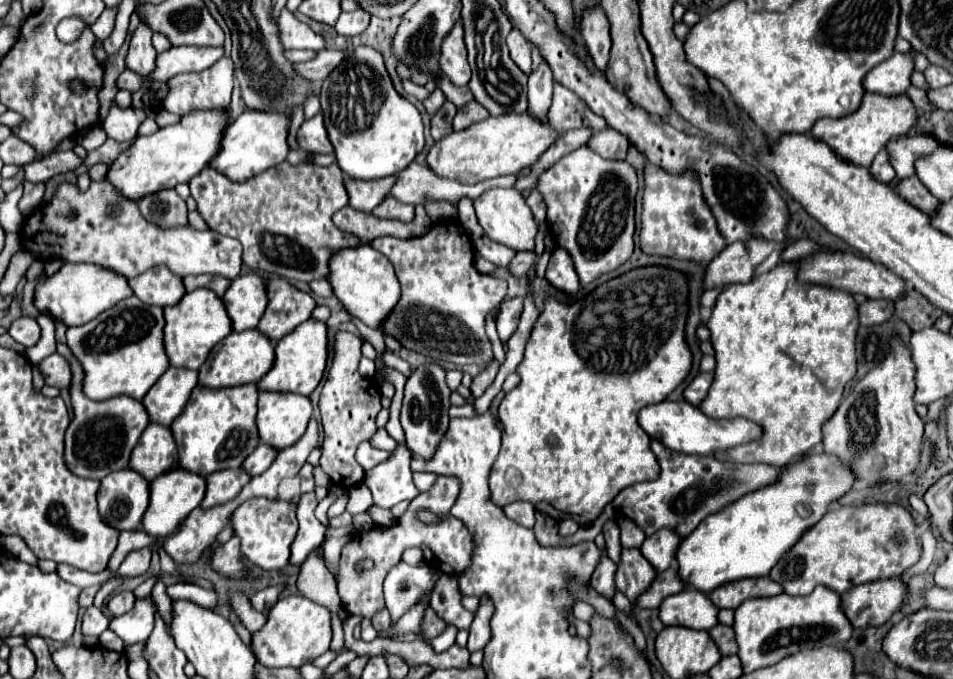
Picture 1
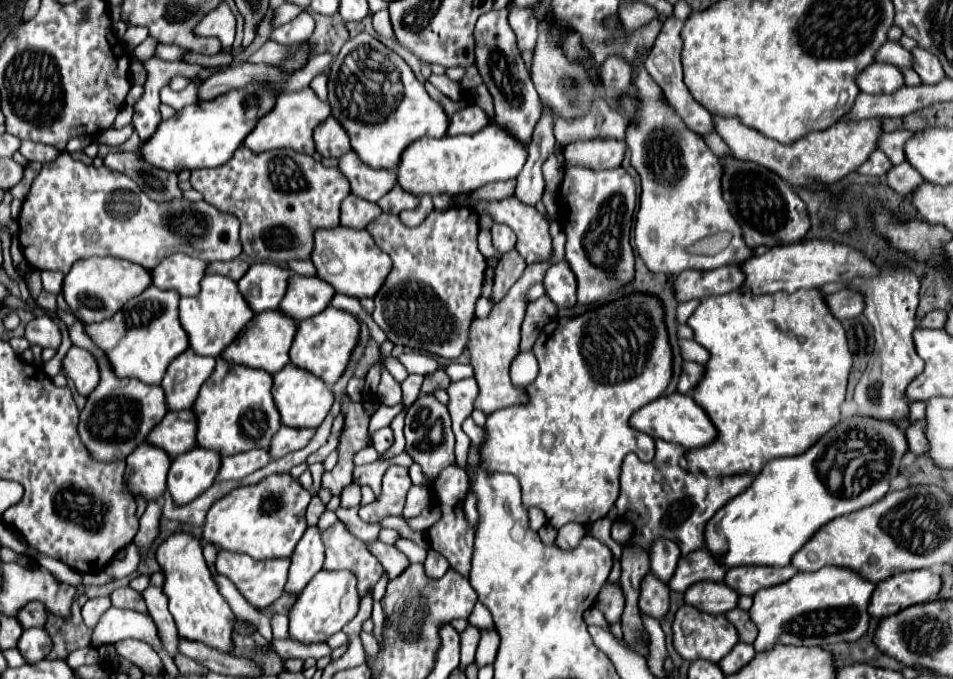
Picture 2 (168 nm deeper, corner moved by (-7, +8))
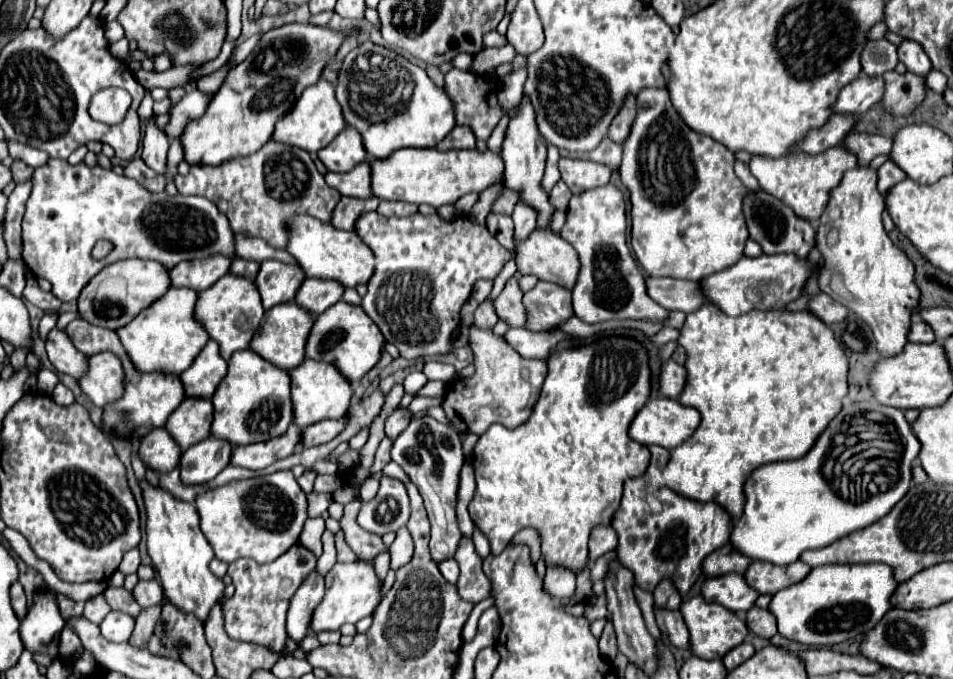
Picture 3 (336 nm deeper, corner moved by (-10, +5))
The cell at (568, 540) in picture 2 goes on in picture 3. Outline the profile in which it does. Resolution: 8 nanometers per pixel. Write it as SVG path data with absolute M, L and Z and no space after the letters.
M548 566L544 576L544 588L550 590L552 596L566 598L574 592L576 586L576 572L564 566Z

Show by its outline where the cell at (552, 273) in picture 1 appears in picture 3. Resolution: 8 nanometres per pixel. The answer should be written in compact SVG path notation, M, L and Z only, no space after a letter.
M538 280L538 284L524 294L524 306L528 310L528 330L556 328L574 314L570 290L546 280Z

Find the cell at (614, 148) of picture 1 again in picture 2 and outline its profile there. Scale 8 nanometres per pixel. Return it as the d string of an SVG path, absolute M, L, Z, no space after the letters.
M595 139L593 143L571 143L561 155L565 165L579 165L591 169L613 169L623 161L625 143L611 139Z

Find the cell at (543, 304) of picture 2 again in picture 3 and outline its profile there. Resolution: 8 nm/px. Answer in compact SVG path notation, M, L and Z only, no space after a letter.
M520 274L512 276L506 282L506 288L502 290L502 294L496 300L496 310L498 310L498 316L508 318L508 324L512 328L526 328L526 324L528 324L528 310L526 310L526 306L522 302L518 276Z

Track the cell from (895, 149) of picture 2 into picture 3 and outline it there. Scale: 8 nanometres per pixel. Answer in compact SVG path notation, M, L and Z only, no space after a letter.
M854 132L854 134L846 136L844 146L858 156L858 162L862 166L868 166L868 162L872 162L872 158L878 156L878 154L890 156L892 138L878 136L878 134L858 134L858 132Z

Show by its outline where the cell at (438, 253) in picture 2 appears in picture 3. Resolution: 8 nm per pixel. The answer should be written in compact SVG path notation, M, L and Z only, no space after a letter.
M366 212L366 214L362 214L362 216L358 218L358 222L356 222L356 232L358 232L358 236L372 248L372 252L374 252L374 256L376 256L376 260L378 260L378 262L376 262L376 270L374 270L370 282L368 282L368 294L362 298L362 308L364 308L366 314L370 314L370 318L372 318L372 320L376 322L376 326L382 330L384 338L398 348L398 352L400 352L402 358L408 358L408 360L414 360L414 358L420 358L420 356L444 356L444 354L450 354L450 352L452 352L452 334L454 334L454 330L458 330L458 326L460 326L460 308L462 308L464 302L470 298L474 284L476 284L478 280L492 280L492 278L500 272L502 264L512 256L504 246L498 244L498 240L486 230L486 226L472 222L468 216L458 216L458 218L454 218L454 220L444 220L444 218L440 218L438 214L432 214L432 216L412 214L412 216L408 216L408 218L396 218L396 216L386 218L386 216L380 216L378 212Z

